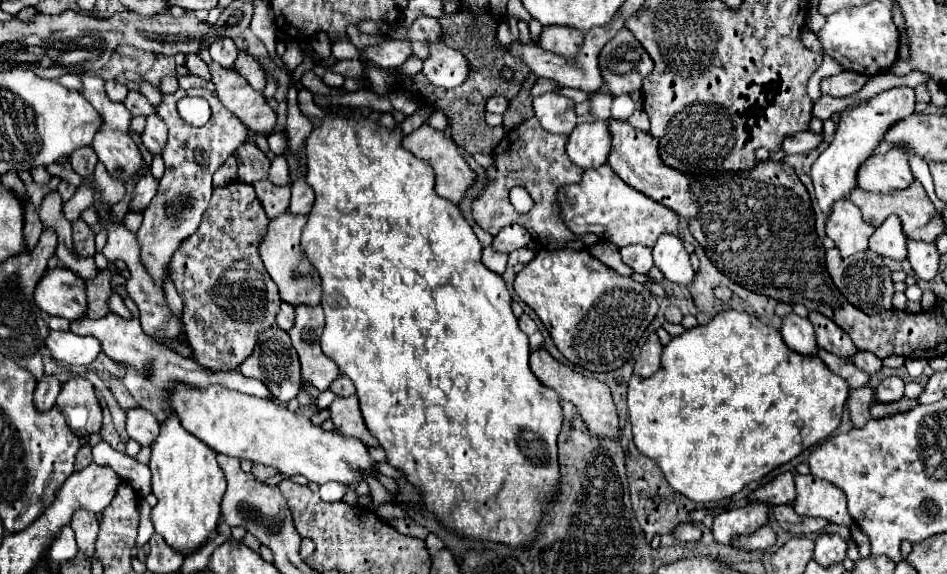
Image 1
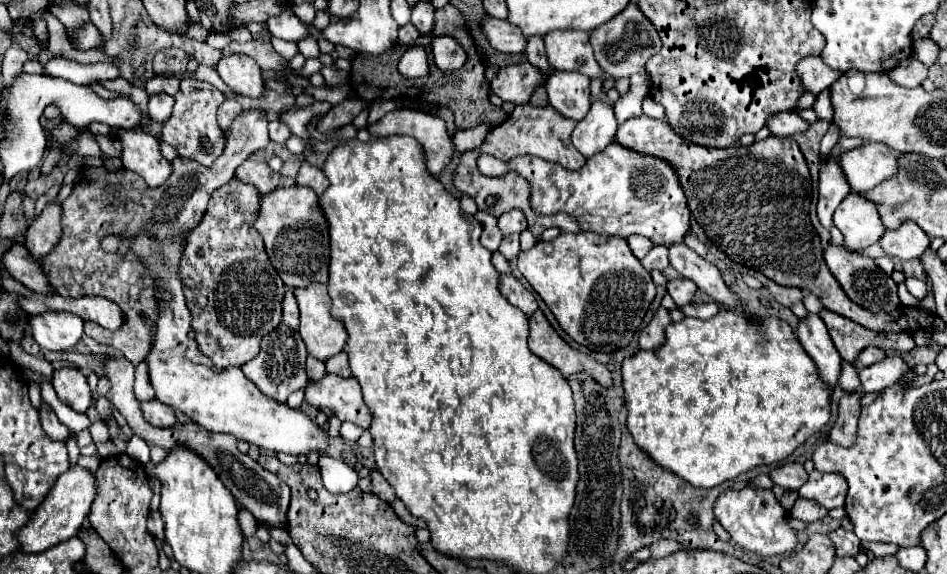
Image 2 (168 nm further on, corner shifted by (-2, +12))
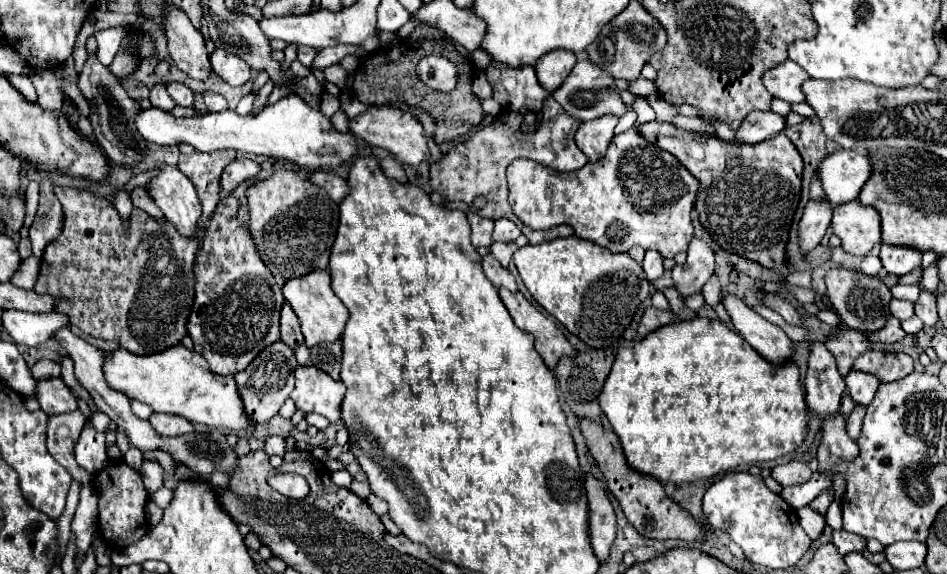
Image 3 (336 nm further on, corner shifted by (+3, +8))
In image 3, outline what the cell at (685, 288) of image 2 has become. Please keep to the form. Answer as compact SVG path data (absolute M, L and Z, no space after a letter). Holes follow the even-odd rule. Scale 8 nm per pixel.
M692 236L690 244L688 244L686 262L676 264L672 268L674 288L684 298L688 298L692 294L700 292L712 274L714 274L714 250L698 236Z

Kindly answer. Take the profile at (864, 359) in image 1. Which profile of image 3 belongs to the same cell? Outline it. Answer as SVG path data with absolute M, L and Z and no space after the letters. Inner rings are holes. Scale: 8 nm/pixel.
M868 350L854 362L854 368L876 376L880 382L894 382L914 370L914 360L902 352Z

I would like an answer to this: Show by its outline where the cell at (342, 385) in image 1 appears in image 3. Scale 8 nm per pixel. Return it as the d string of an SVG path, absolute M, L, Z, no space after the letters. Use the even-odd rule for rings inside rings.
M334 340L332 344L318 344L310 350L312 364L330 374L332 378L340 378L340 362L342 362L342 342Z

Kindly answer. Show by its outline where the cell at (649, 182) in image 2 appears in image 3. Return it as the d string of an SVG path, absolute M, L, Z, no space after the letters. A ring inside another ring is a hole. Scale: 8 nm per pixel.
M636 126L614 136L612 142L610 142L610 148L606 152L606 156L598 162L588 162L586 166L582 166L580 170L574 170L574 172L558 172L558 170L550 170L534 160L526 160L526 158L520 158L520 160L514 160L510 166L508 166L508 188L510 188L510 206L514 210L514 214L532 230L548 230L548 228L554 228L558 224L570 224L576 232L578 238L584 238L584 240L590 240L594 244L600 244L604 248L608 248L610 252L628 252L632 246L642 246L644 250L658 250L664 258L674 258L678 252L686 252L688 250L688 242L694 234L694 226L692 226L692 210L696 206L696 194L698 194L698 180L676 160L676 156L672 156L670 152L664 152L662 148L656 148L654 144L648 144L642 136L638 136L640 132L636 132Z

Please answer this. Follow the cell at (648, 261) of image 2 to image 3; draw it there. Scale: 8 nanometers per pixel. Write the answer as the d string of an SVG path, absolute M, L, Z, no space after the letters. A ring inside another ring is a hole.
M648 250L646 258L642 262L642 268L644 268L644 272L646 272L646 276L648 276L650 282L656 280L656 278L660 278L662 272L664 272L664 268L662 268L662 256L658 252Z

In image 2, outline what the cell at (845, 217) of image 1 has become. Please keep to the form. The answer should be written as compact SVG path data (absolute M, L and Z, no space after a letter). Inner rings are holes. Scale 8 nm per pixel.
M851 192L839 204L833 216L833 224L845 236L843 246L855 252L875 244L885 232L885 226L877 214L877 206L855 192Z

